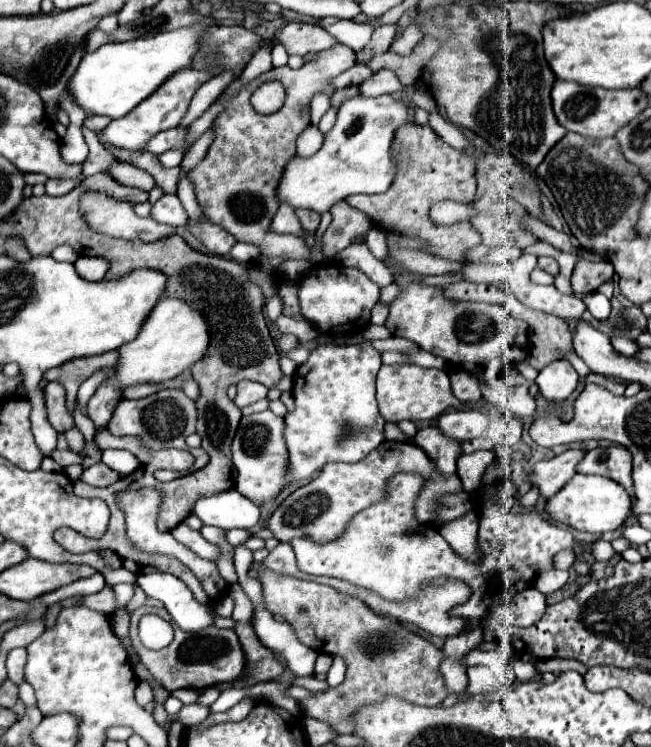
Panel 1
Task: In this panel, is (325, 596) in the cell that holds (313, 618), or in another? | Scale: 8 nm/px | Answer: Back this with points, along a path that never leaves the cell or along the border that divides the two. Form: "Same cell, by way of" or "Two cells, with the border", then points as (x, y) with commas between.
Same cell, by way of (319, 616)

